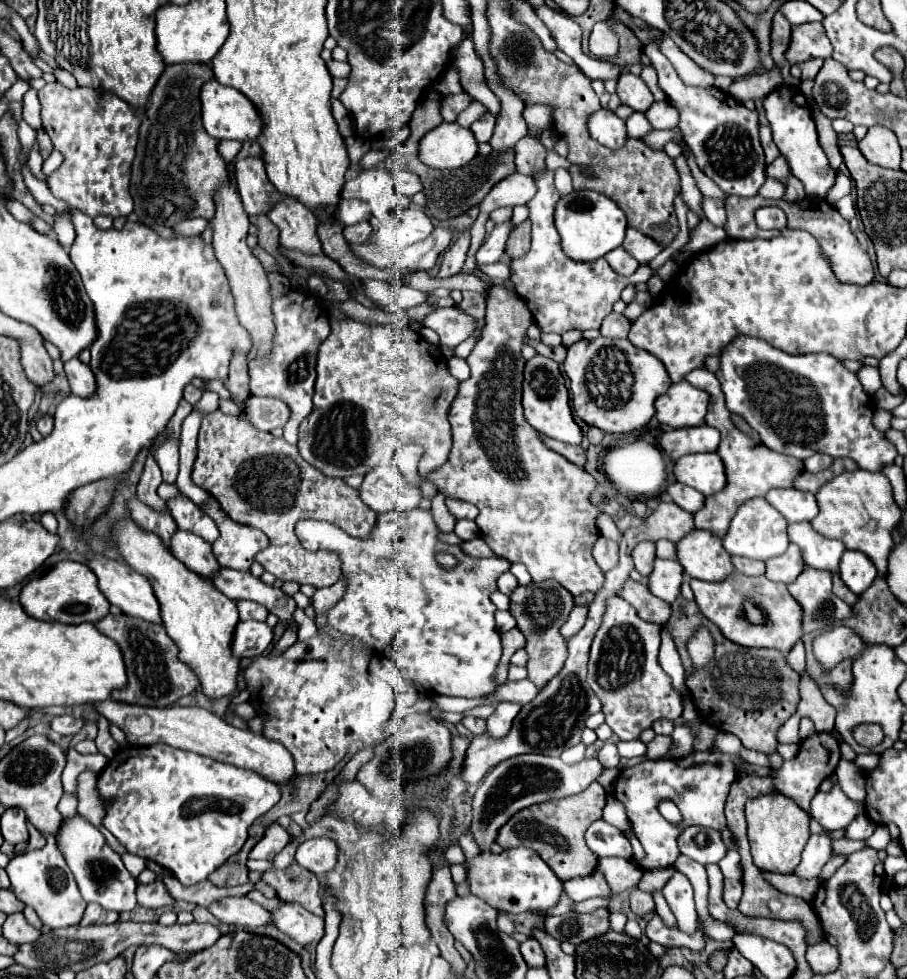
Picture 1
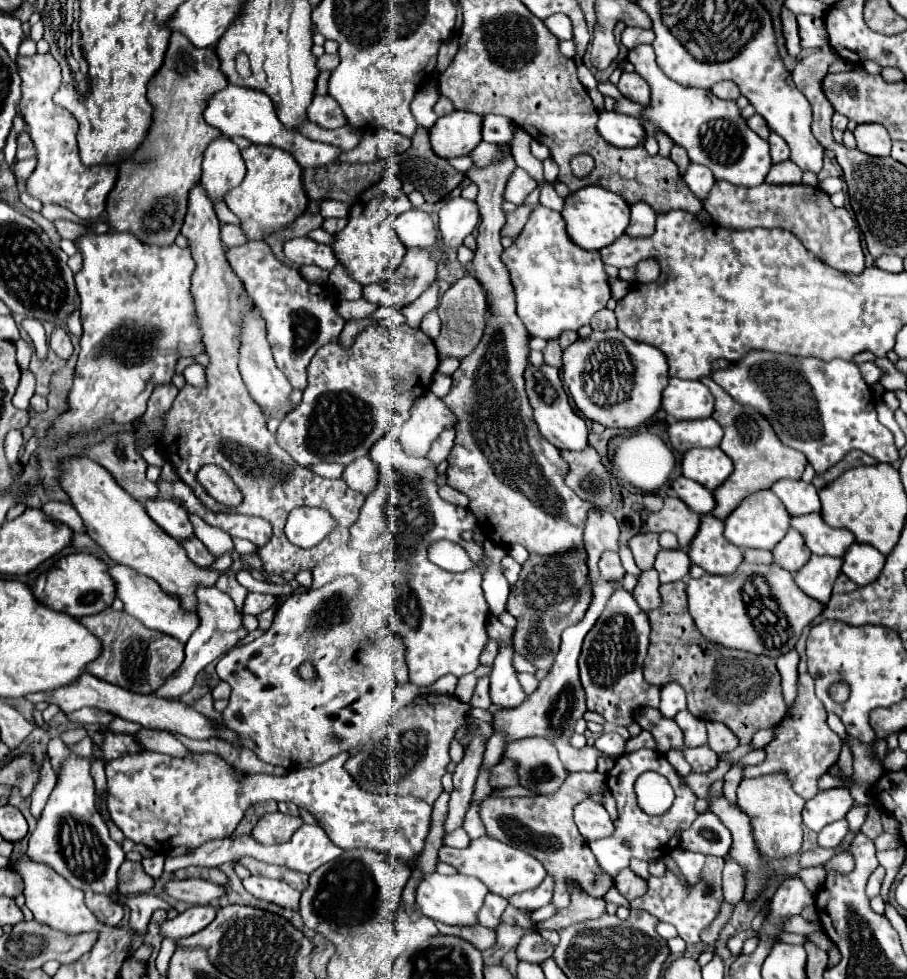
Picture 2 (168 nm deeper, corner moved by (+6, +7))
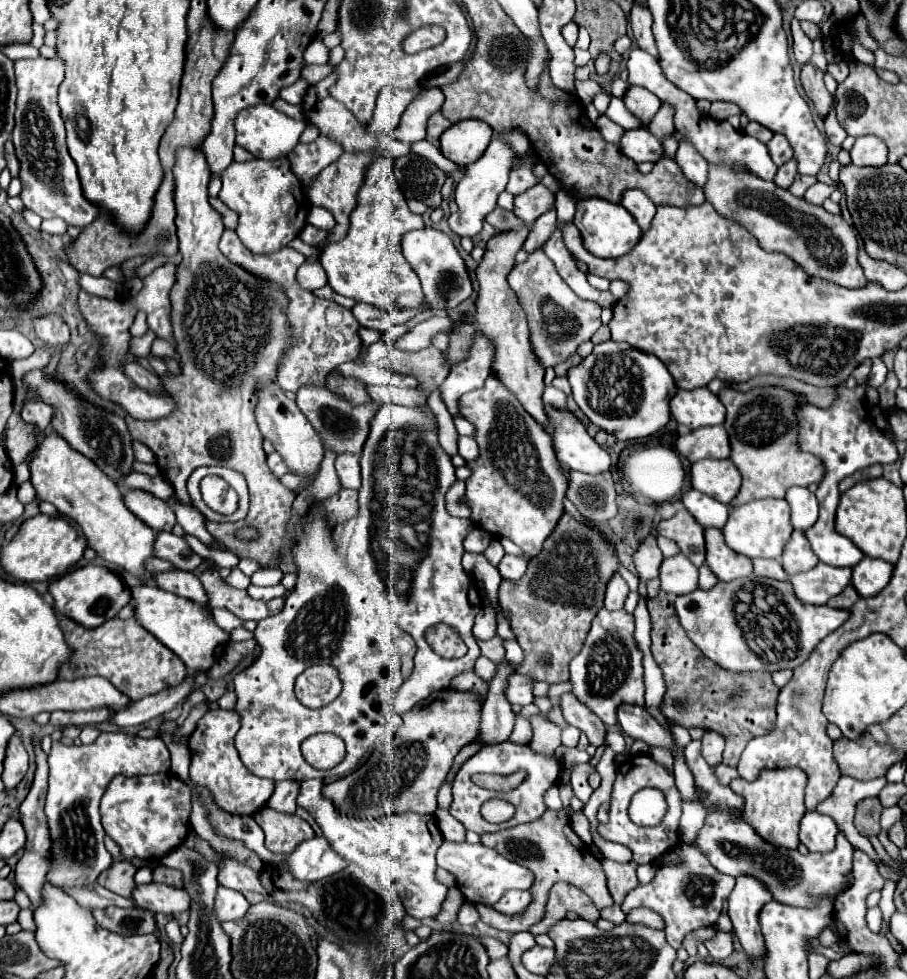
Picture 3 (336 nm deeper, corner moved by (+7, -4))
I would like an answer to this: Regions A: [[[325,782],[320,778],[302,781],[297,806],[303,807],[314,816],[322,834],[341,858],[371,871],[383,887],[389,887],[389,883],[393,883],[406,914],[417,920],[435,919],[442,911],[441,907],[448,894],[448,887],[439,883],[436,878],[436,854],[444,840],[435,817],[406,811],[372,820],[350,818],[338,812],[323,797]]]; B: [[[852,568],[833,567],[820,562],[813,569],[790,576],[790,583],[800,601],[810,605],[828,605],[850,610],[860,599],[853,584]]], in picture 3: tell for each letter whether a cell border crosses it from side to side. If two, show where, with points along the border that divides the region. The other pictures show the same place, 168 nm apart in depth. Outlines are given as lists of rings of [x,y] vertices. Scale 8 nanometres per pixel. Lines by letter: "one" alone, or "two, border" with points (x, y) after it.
A: one
B: two, border (850, 584), (837, 594), (825, 603)

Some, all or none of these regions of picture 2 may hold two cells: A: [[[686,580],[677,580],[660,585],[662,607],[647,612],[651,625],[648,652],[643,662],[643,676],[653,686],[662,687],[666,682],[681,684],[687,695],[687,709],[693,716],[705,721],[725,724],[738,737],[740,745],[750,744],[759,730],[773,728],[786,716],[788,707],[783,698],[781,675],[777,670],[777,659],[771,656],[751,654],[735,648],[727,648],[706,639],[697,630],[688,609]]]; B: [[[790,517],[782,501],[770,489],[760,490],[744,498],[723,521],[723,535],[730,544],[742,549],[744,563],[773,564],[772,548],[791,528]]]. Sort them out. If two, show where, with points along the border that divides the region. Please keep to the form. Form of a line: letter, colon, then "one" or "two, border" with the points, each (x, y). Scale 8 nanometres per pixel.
A: one
B: two, border (742, 550), (744, 548), (758, 548), (770, 551)

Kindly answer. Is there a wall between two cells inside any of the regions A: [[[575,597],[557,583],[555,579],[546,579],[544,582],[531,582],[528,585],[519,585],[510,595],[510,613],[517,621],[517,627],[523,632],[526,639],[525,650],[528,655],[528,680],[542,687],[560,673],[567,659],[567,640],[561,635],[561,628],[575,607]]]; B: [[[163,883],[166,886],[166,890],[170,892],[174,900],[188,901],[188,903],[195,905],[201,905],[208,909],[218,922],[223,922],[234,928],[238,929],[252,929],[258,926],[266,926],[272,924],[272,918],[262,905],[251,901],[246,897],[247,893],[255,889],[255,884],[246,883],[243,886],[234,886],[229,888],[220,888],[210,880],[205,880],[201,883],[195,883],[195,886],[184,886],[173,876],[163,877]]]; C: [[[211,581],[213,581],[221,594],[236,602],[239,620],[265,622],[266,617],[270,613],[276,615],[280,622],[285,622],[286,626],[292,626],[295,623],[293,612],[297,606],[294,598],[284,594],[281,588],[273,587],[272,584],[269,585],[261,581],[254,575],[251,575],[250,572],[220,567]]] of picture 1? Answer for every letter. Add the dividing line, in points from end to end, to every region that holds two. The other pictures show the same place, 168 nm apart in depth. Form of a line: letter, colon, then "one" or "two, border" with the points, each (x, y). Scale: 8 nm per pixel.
A: one
B: two, border (245, 896), (224, 895), (214, 899), (207, 907)
C: two, border (236, 602), (239, 599), (259, 602), (269, 612)

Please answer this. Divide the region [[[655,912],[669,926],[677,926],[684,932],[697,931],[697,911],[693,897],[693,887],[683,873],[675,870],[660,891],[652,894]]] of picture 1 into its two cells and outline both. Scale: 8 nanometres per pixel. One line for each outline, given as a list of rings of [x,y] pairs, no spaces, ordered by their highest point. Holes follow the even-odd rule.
[[[675,870],[672,878],[664,885],[662,894],[664,894],[670,910],[676,917],[677,927],[684,932],[697,931],[697,911],[695,909],[693,887],[688,877]]]
[[[662,890],[655,891],[652,897],[655,903],[655,912],[659,914],[661,919],[663,919],[666,924],[669,924],[669,926],[677,926],[676,917],[674,917],[672,910],[670,910],[664,894],[662,894]]]

